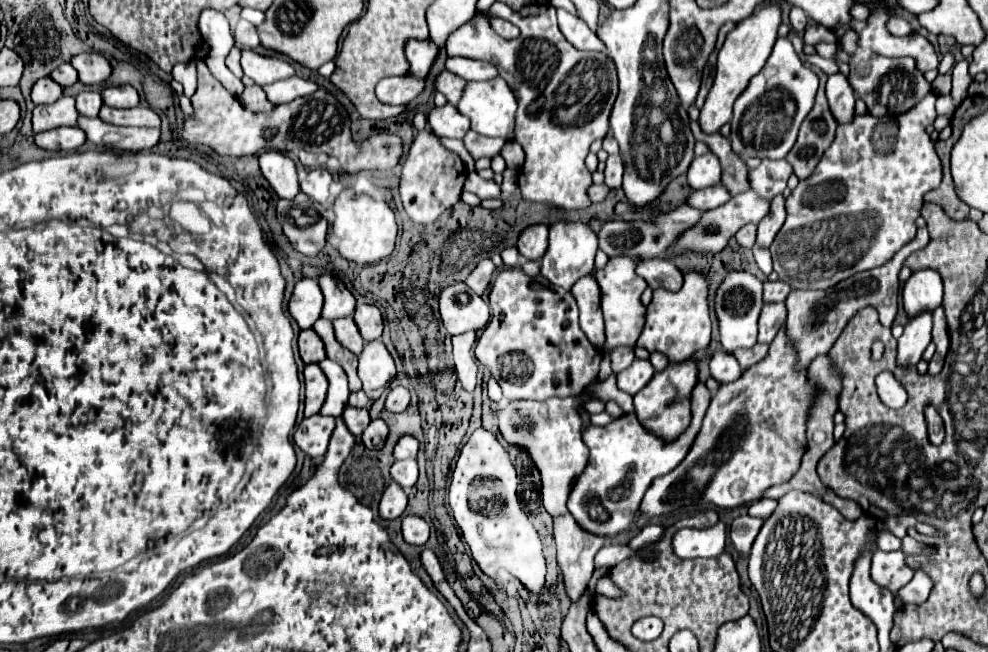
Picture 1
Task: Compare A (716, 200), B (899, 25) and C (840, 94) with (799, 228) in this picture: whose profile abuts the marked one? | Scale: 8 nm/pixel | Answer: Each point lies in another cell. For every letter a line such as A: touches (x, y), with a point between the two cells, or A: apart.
A: apart
B: apart
C: touches (848, 122)

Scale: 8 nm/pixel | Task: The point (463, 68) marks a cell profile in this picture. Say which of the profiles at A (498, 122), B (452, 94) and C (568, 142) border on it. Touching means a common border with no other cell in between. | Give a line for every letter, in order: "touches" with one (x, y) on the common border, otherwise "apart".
A: touches (481, 80)
B: touches (455, 74)
C: touches (476, 59)

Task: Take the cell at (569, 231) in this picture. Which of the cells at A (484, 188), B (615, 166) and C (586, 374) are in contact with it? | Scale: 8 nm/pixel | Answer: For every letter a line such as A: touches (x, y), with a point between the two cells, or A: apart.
A: apart
B: apart
C: touches (553, 284)

